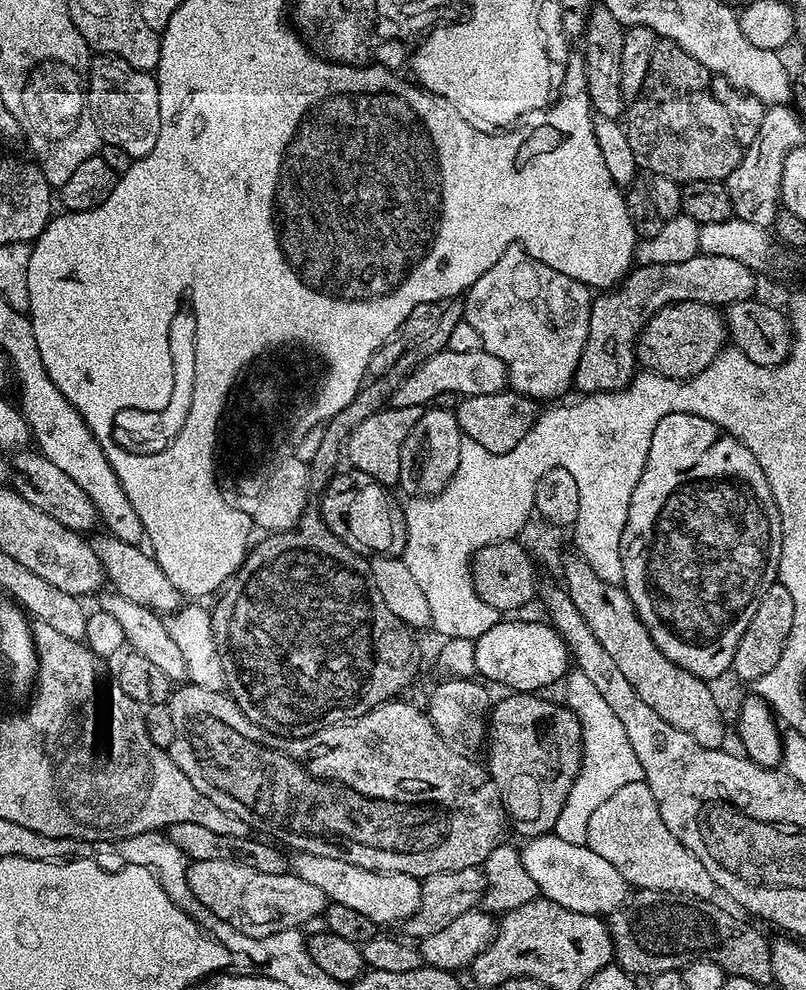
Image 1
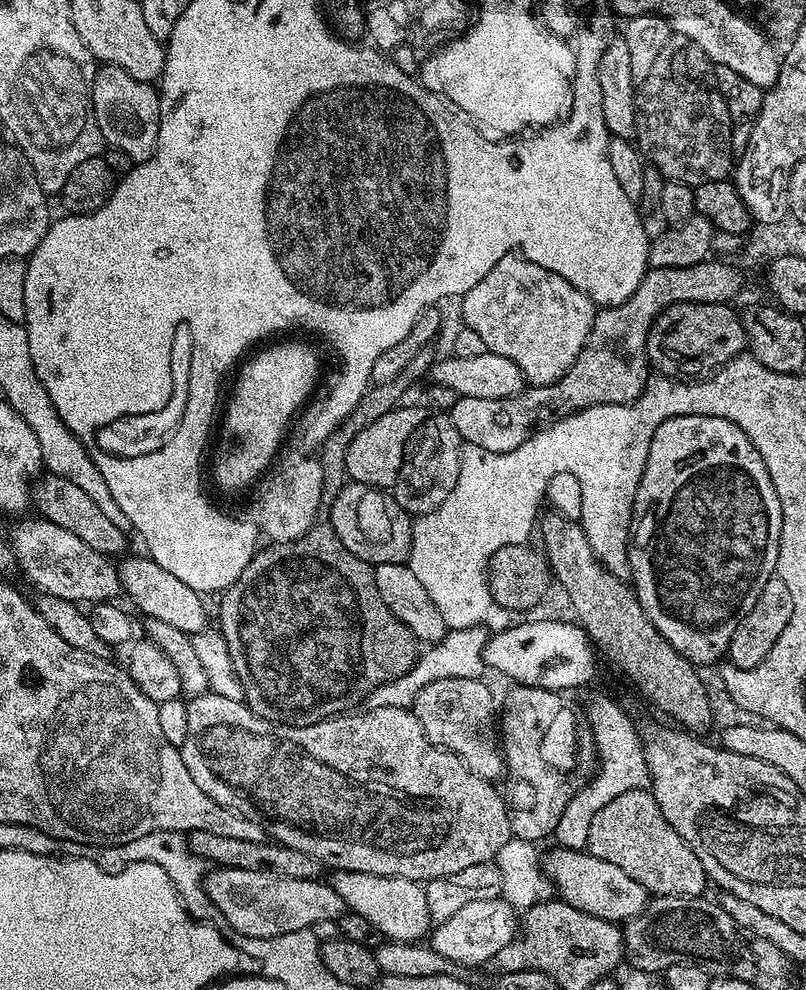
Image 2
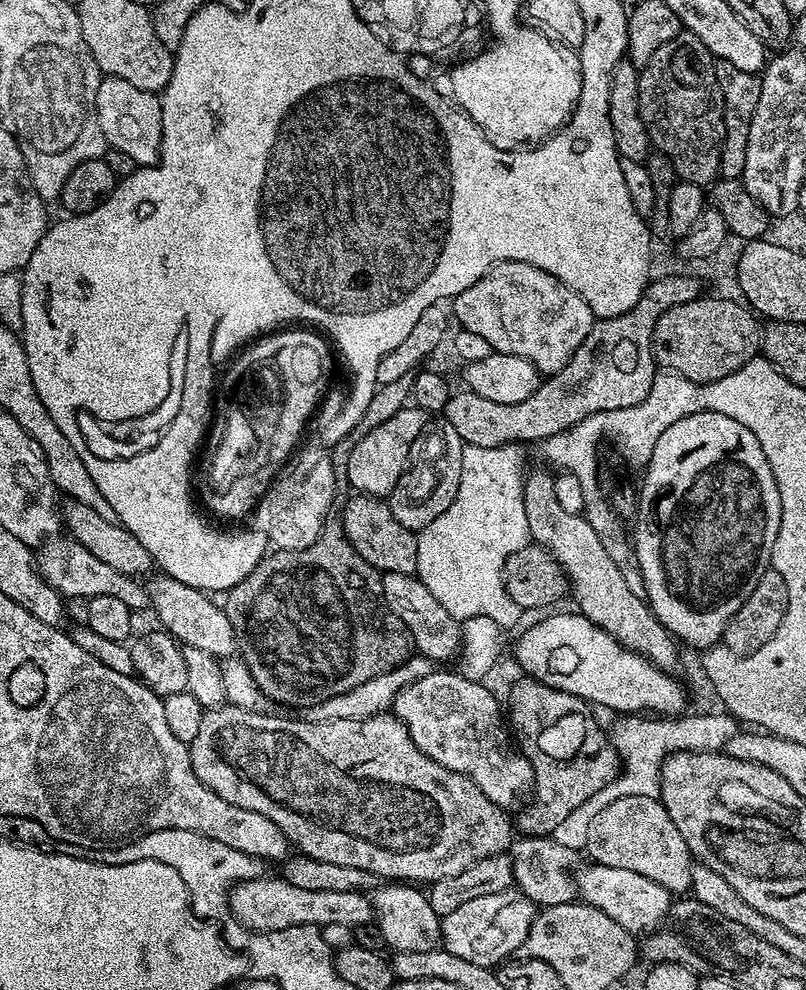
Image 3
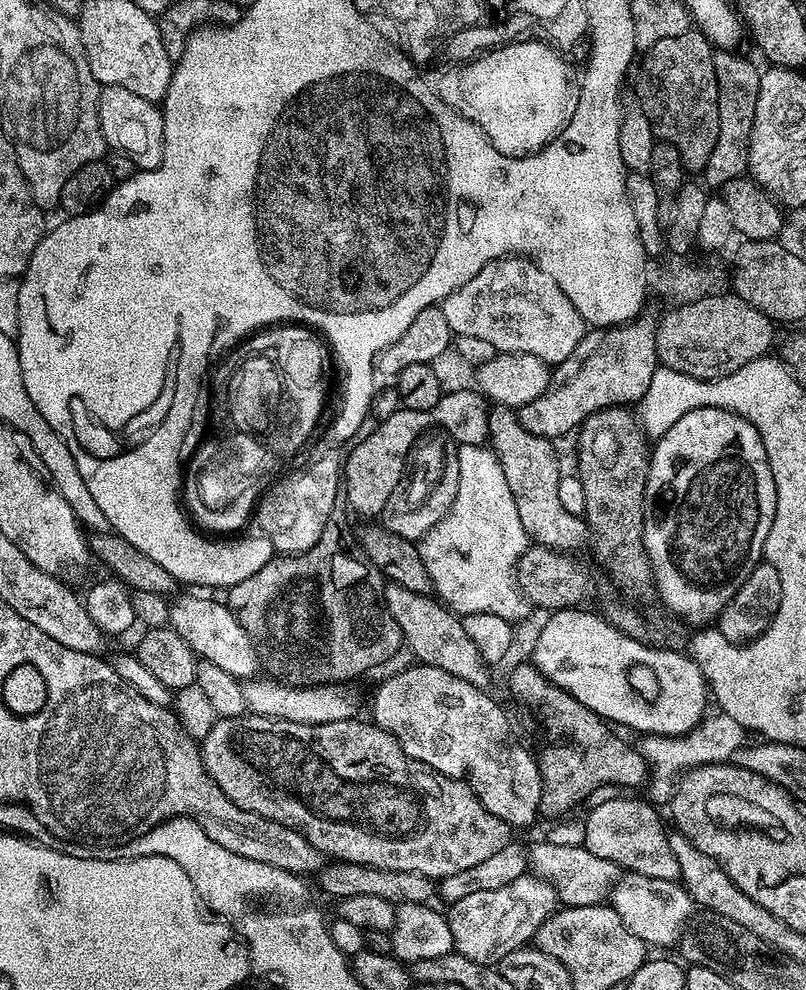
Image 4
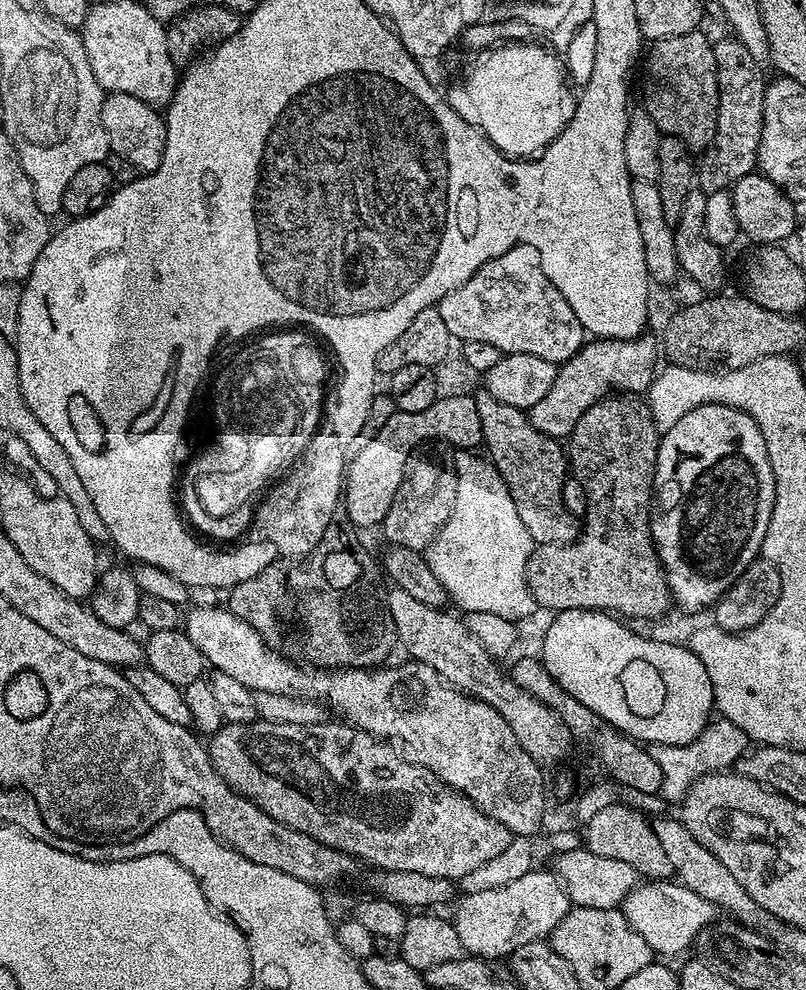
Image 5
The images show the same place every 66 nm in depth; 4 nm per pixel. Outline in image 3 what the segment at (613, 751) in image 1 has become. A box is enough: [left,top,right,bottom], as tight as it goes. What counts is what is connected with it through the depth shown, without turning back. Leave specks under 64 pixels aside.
[550,714,664,853]

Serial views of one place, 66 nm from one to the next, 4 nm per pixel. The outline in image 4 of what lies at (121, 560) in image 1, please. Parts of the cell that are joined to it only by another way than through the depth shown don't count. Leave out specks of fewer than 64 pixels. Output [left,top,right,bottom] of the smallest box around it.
[170,596,258,678]

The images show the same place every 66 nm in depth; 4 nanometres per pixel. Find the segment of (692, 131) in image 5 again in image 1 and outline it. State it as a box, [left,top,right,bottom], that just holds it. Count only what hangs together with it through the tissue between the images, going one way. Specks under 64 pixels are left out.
[624,39,744,184]

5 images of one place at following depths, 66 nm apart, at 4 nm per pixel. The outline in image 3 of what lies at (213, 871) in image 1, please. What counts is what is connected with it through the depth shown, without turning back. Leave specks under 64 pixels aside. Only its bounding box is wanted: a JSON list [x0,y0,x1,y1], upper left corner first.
[228,874,373,932]

